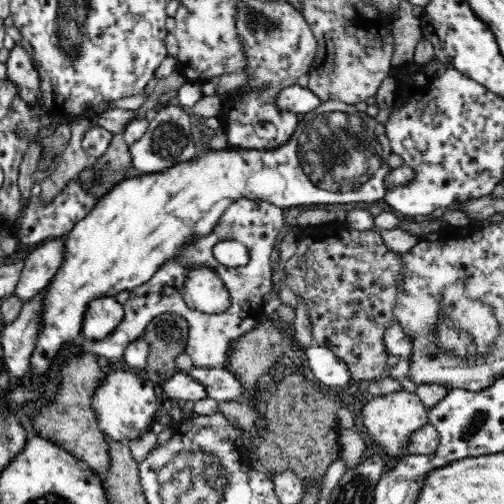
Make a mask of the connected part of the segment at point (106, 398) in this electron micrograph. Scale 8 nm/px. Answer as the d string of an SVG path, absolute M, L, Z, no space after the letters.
M129 368L127 372L116 370L108 374L103 384L96 388L92 398L92 409L96 413L98 426L110 440L127 444L129 440L136 440L144 432L151 430L156 411L160 407L154 393L155 382L155 378L149 375L141 376L141 372Z

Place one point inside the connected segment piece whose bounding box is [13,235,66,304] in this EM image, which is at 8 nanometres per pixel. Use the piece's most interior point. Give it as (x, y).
(41, 265)

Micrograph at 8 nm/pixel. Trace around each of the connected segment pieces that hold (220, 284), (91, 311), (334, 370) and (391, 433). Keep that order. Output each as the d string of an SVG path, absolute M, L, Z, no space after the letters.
M206 267L189 269L182 297L191 310L203 314L222 314L230 308L229 291L224 281Z
M115 297L92 300L82 322L82 335L88 340L104 340L122 322L123 305Z
M313 344L306 348L308 364L314 377L328 387L344 387L351 381L348 365L329 348Z
M404 389L369 398L368 403L362 408L362 416L367 433L381 448L380 453L390 455L402 456L402 446L405 446L406 442L410 444L412 434L428 423L427 408L422 404L420 397Z

